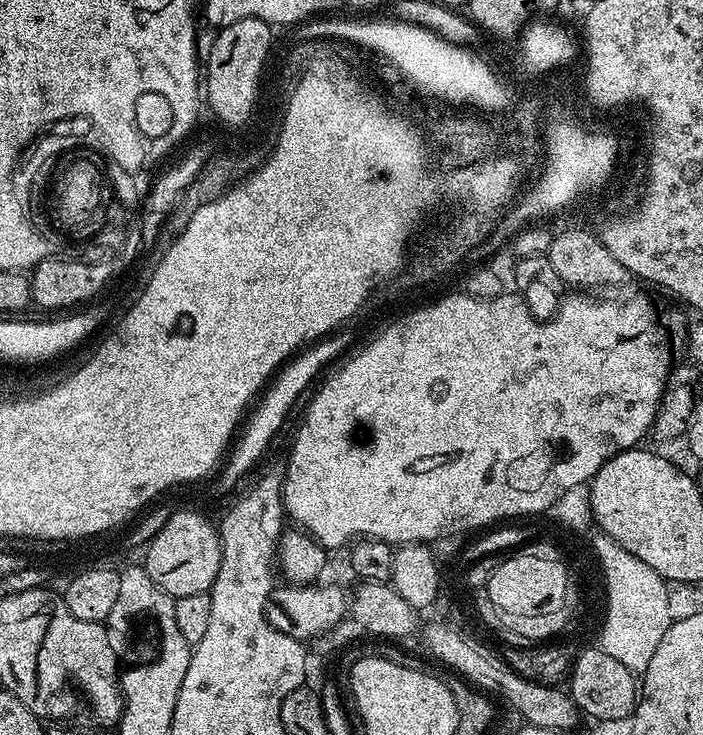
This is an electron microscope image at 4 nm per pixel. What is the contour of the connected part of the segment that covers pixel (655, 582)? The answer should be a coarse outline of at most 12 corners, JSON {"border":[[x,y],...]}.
{"border":[[603,550],[608,633],[599,647],[633,673],[654,658],[669,585],[629,552]]}

